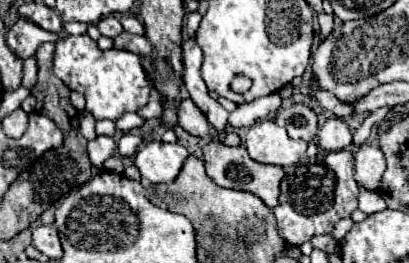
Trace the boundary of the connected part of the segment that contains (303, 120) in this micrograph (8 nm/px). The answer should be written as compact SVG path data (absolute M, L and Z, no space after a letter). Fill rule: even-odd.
M290 104L280 110L276 122L286 128L290 138L302 138L306 142L314 140L318 132L318 116L306 104Z

